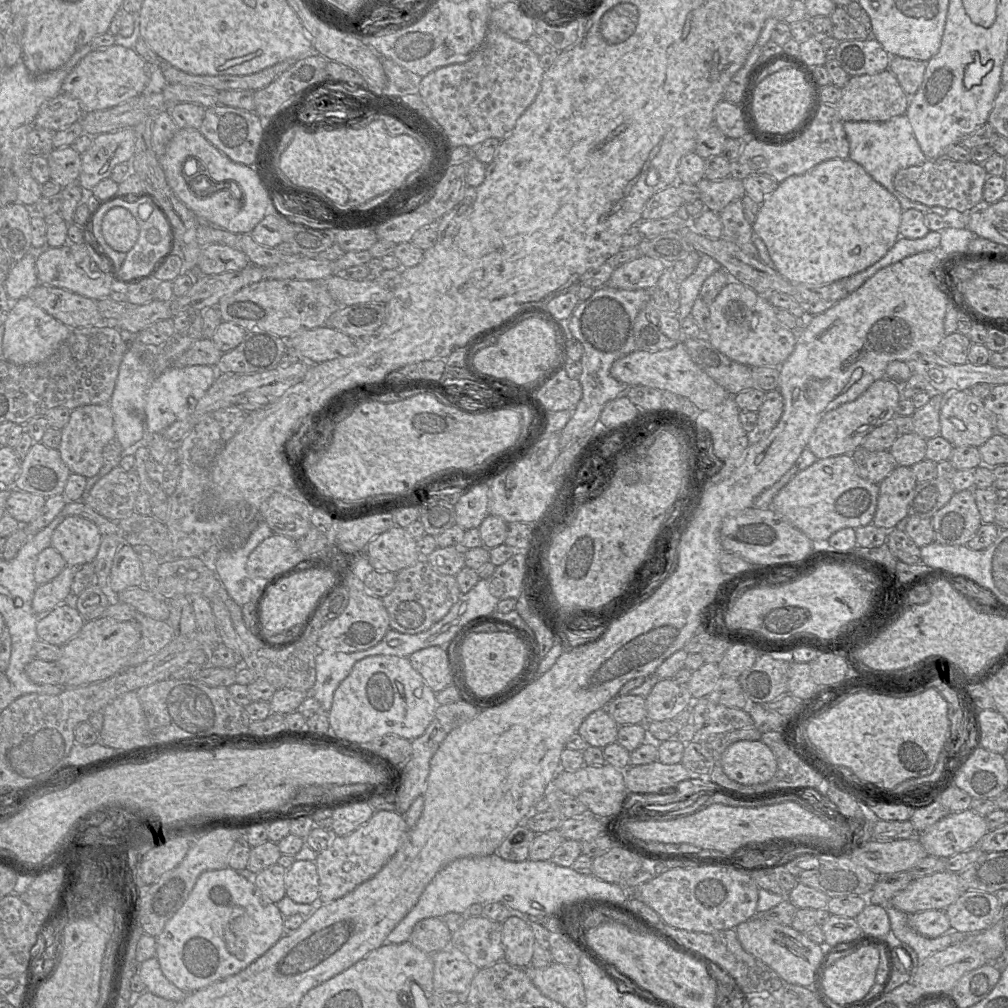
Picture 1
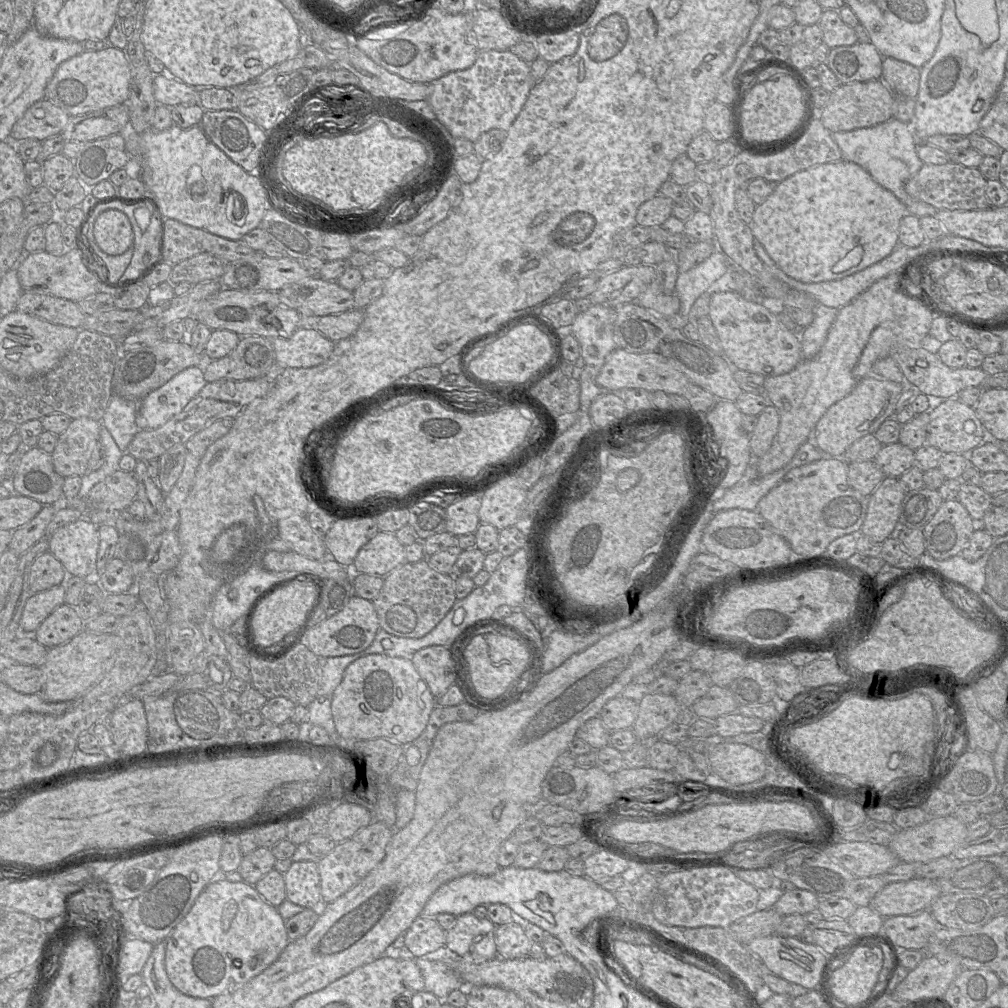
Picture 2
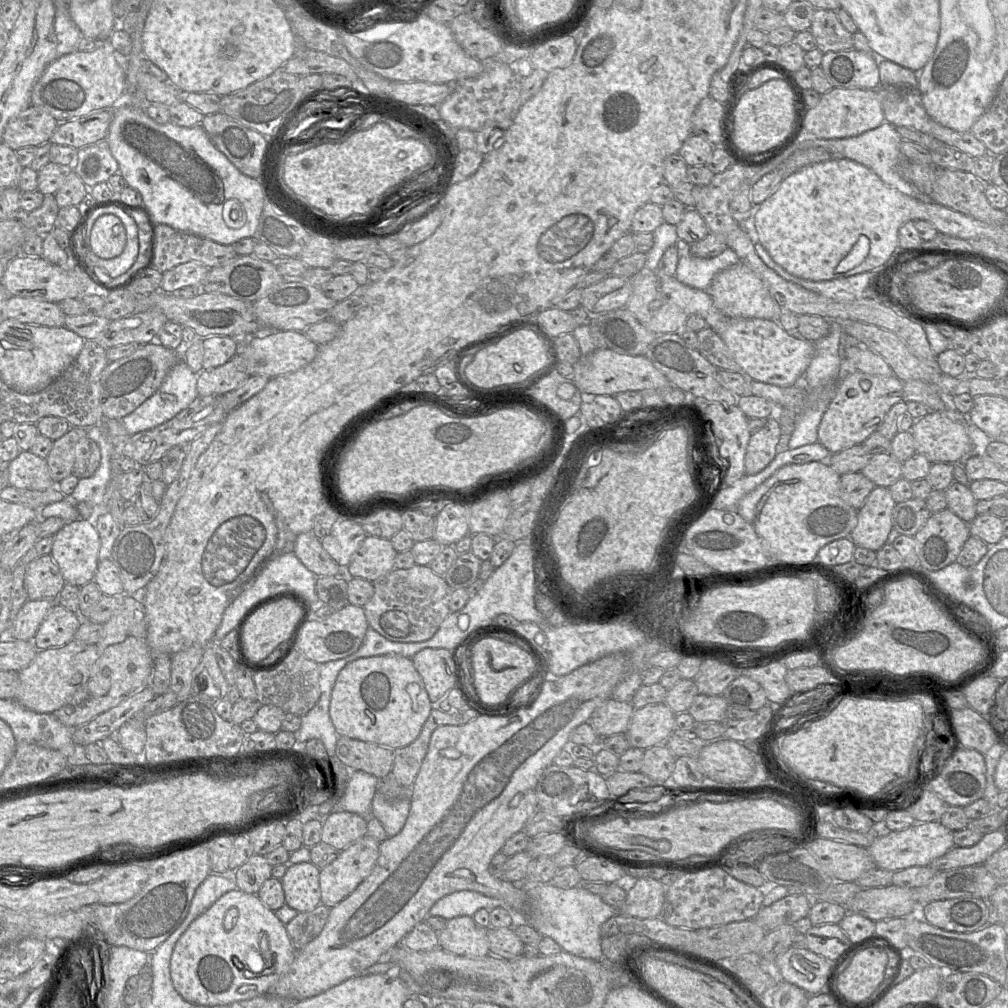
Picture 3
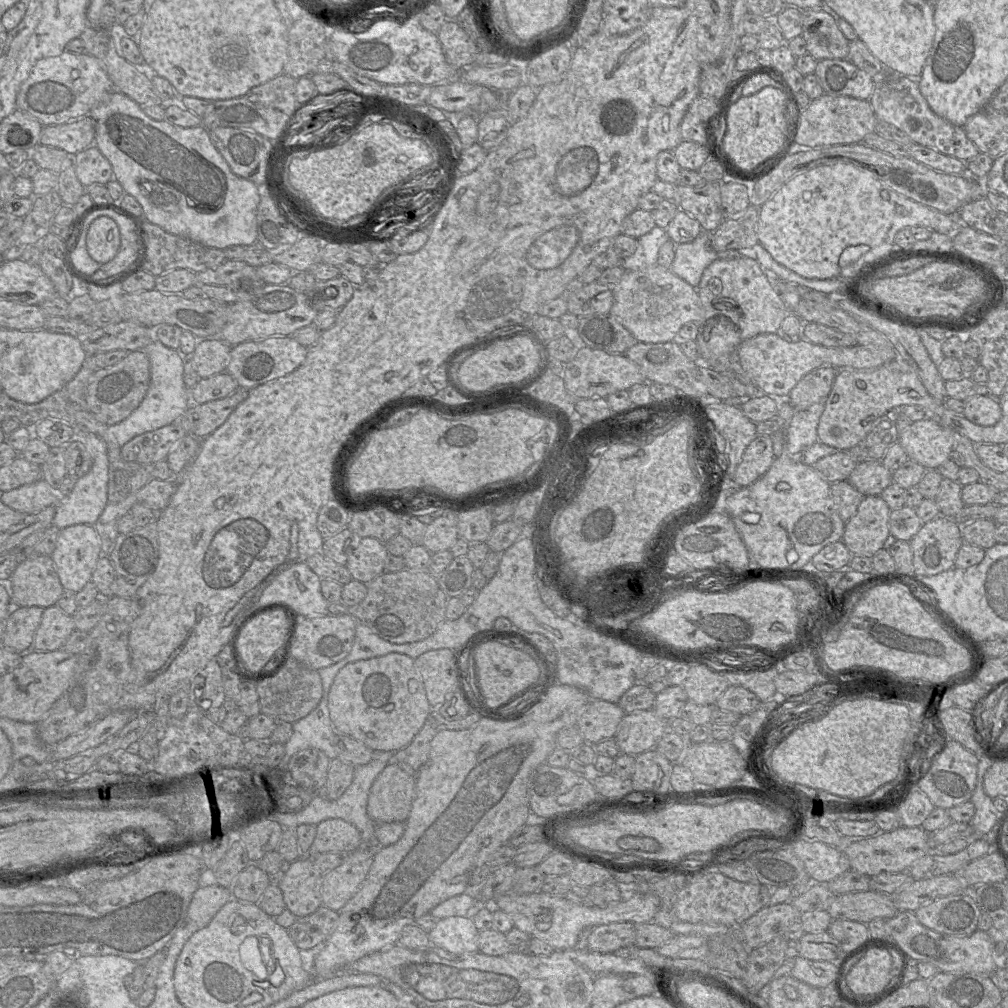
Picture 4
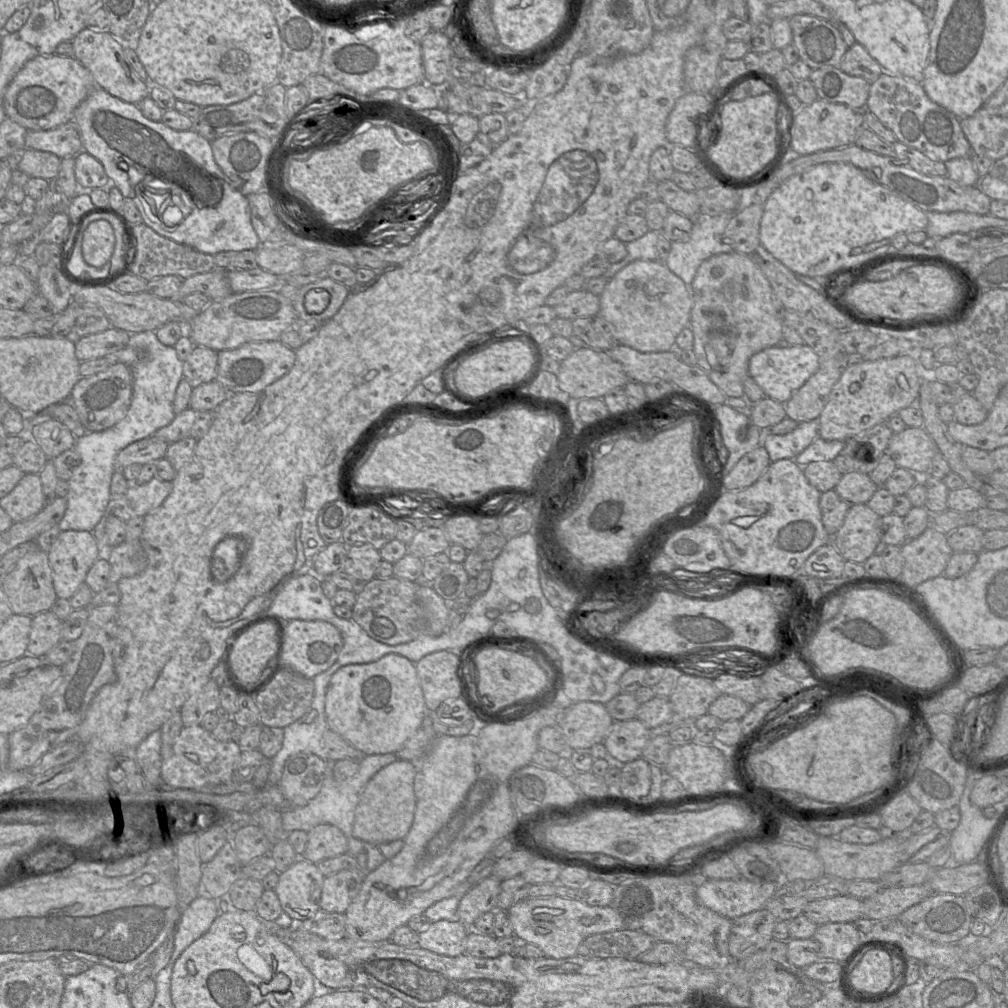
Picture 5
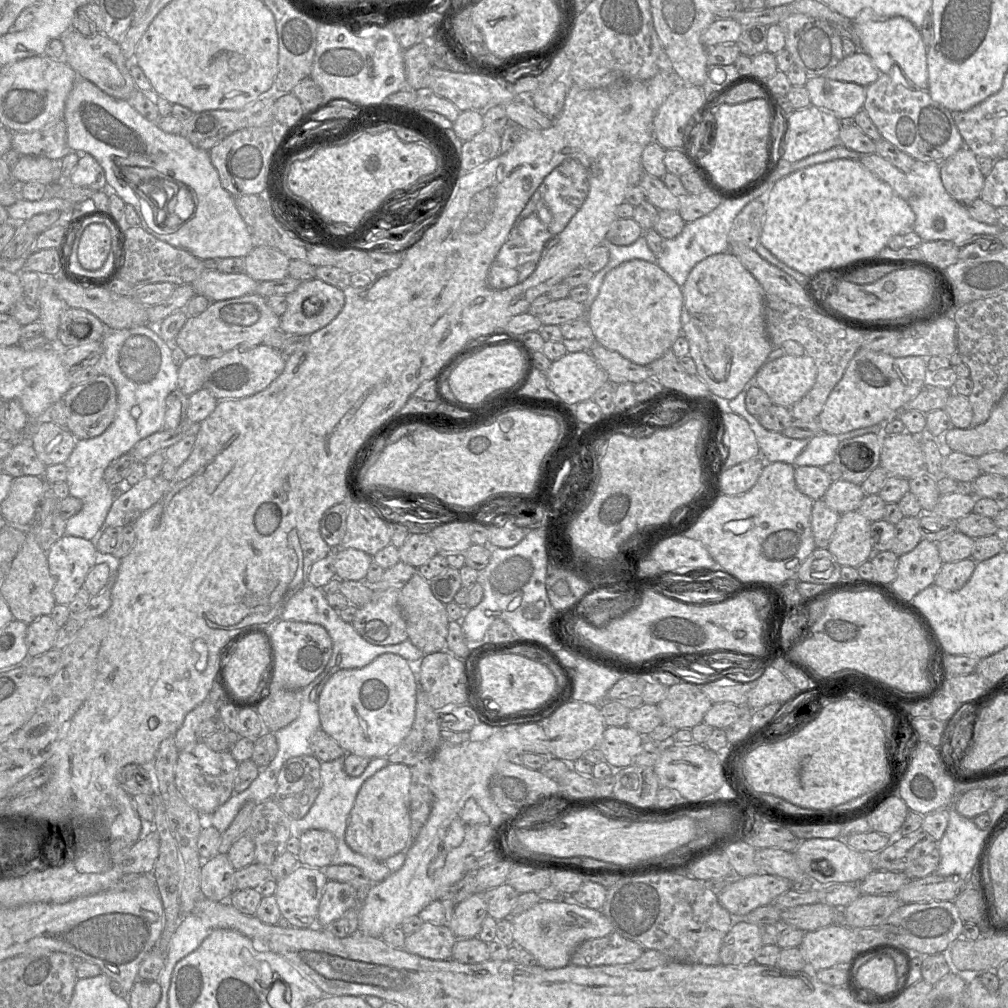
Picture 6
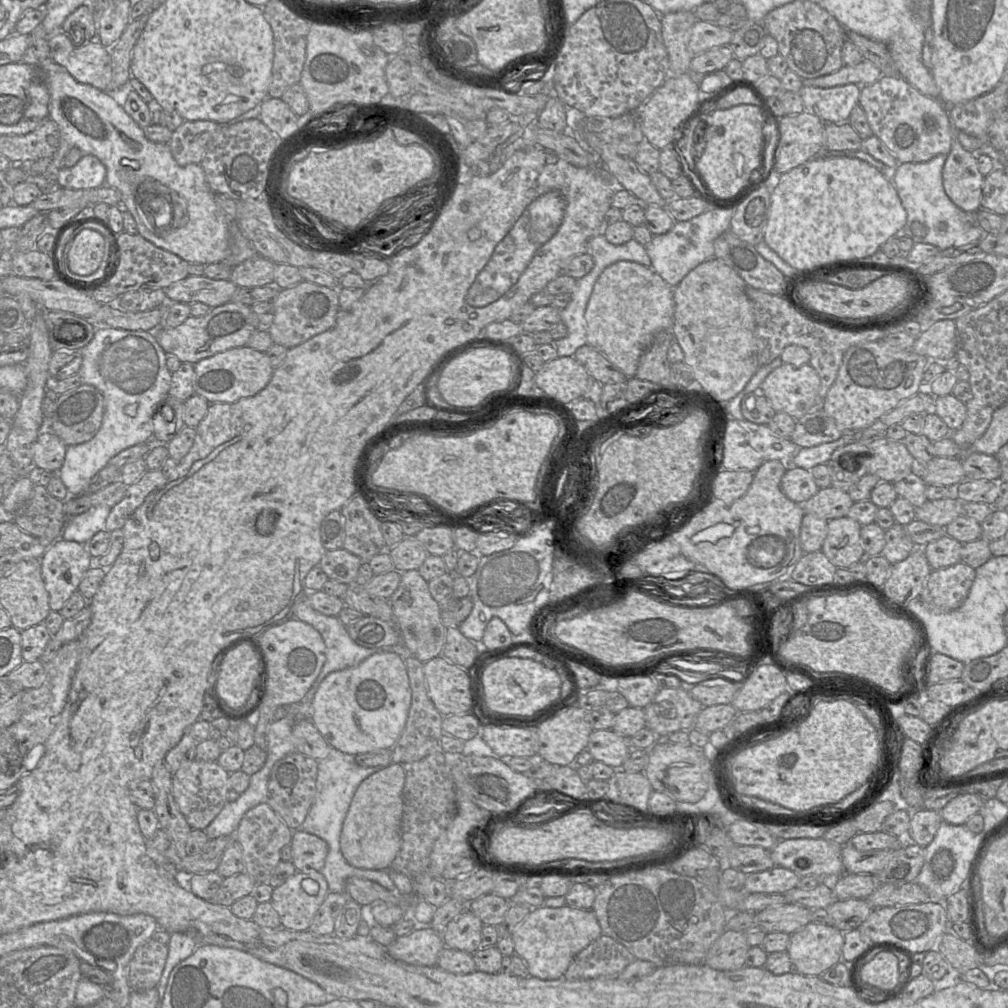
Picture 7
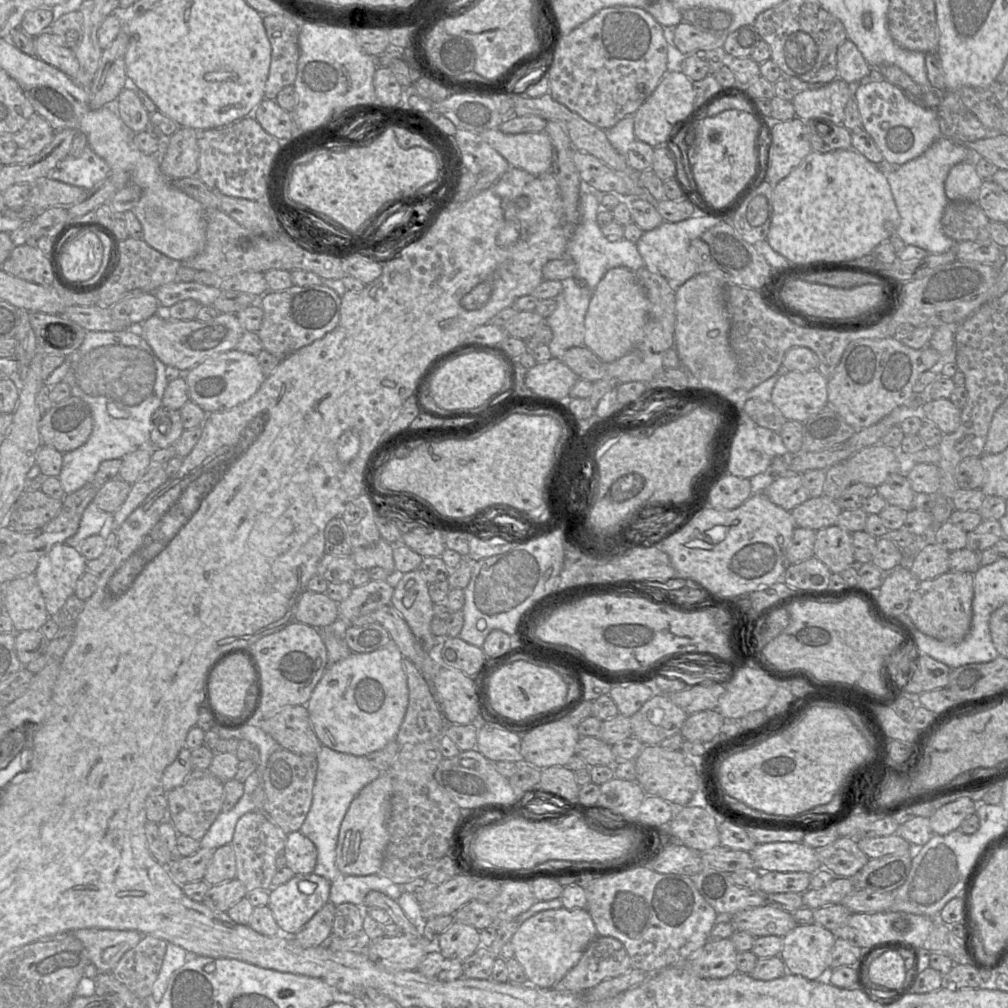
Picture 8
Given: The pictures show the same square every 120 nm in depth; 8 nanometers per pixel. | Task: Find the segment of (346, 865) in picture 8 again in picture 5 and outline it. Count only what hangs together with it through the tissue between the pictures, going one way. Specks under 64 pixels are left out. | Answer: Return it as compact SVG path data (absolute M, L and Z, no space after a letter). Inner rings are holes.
M396 760L373 775L363 788L355 810L352 833L355 838L373 845L404 839L414 818L415 774L415 763L407 760Z

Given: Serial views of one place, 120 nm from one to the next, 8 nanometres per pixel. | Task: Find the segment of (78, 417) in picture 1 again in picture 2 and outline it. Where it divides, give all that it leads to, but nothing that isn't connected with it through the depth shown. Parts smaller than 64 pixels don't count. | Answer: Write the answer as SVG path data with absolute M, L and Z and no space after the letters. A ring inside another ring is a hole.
M88 417L72 419L68 428L58 436L51 453L55 471L63 478L82 477L88 472L88 461L99 442L101 421Z

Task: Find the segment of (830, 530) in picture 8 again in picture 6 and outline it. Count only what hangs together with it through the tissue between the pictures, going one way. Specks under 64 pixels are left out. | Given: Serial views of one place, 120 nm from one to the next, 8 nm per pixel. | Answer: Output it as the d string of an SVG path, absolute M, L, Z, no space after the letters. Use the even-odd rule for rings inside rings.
M858 510L840 515L827 547L840 566L857 568L868 560L873 549L871 523Z

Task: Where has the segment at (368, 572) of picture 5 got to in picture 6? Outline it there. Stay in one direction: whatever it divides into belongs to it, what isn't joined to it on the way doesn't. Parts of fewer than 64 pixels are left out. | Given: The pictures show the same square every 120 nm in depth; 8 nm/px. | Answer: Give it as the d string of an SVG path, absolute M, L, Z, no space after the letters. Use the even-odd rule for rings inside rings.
M355 548L333 550L337 578L340 580L365 580L373 556Z

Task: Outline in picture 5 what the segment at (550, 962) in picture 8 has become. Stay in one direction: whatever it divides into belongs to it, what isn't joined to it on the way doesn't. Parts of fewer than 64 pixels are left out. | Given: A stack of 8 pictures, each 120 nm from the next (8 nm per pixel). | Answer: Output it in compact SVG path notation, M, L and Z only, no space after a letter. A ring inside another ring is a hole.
M557 895L525 898L507 910L513 933L527 943L538 946L545 957L563 959L577 955L582 941L593 934L611 932L625 927L622 916L610 905L589 906L579 899Z

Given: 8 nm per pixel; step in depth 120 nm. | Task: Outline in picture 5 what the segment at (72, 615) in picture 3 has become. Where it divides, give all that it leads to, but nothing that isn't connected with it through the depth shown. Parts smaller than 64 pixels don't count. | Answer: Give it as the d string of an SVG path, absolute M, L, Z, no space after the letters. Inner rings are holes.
M51 610L38 613L32 618L27 654L45 655L62 640L61 621Z

